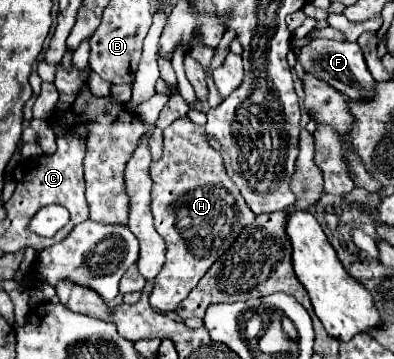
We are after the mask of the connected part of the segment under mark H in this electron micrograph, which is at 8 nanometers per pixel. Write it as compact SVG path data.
M186 116L164 130L164 154L150 166L150 176L154 182L154 228L166 242L166 262L154 278L150 304L160 312L172 312L196 288L208 268L236 242L240 230L254 222L256 214L226 174L224 158L208 144L204 128L192 124Z

